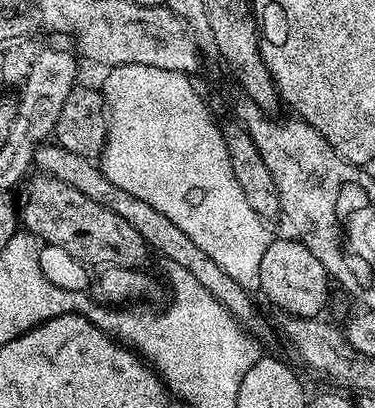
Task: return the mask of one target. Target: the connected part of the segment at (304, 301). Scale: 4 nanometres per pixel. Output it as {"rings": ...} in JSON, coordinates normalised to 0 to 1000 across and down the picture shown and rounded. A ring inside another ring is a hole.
{"rings":[[[733,581],[720,596],[704,637],[693,637],[693,711],[709,718],[765,772],[789,779],[843,779],[861,767],[880,730],[885,684],[864,647],[832,627],[832,618],[792,581]]]}

